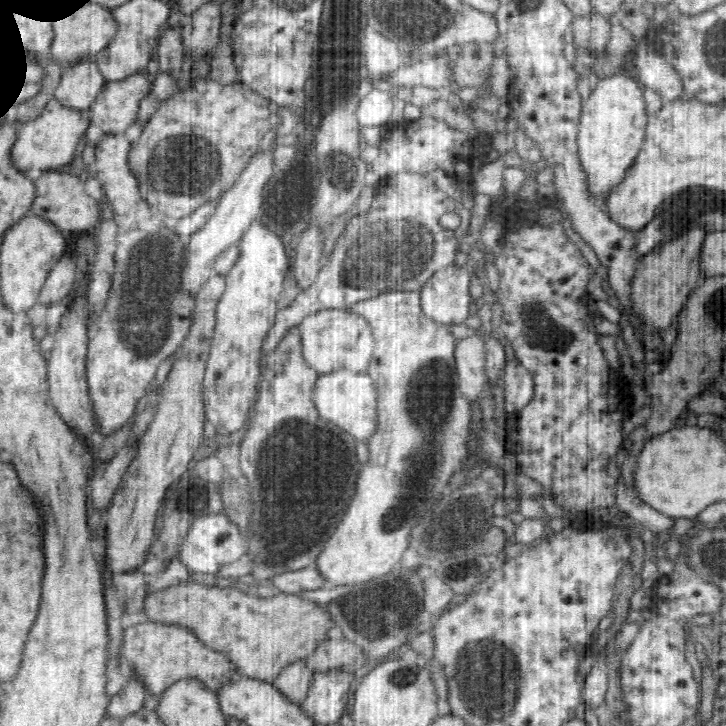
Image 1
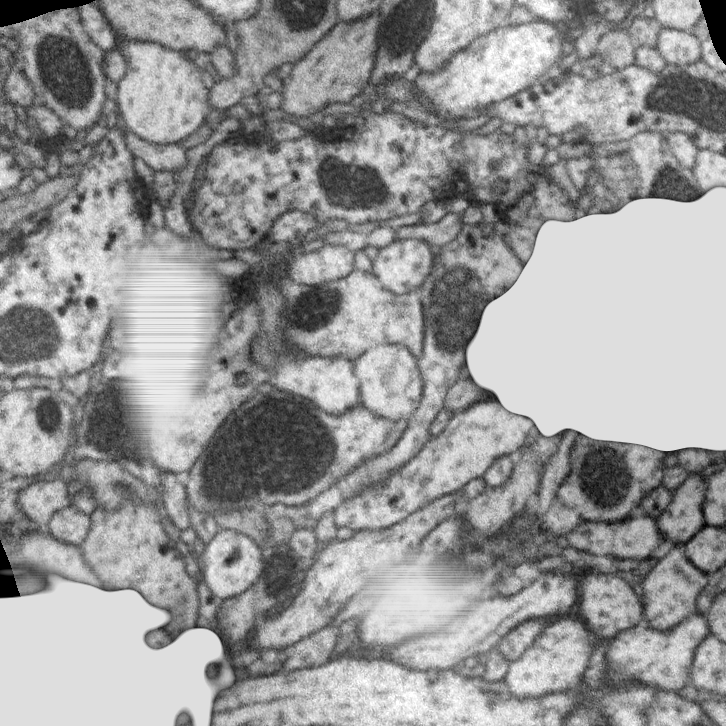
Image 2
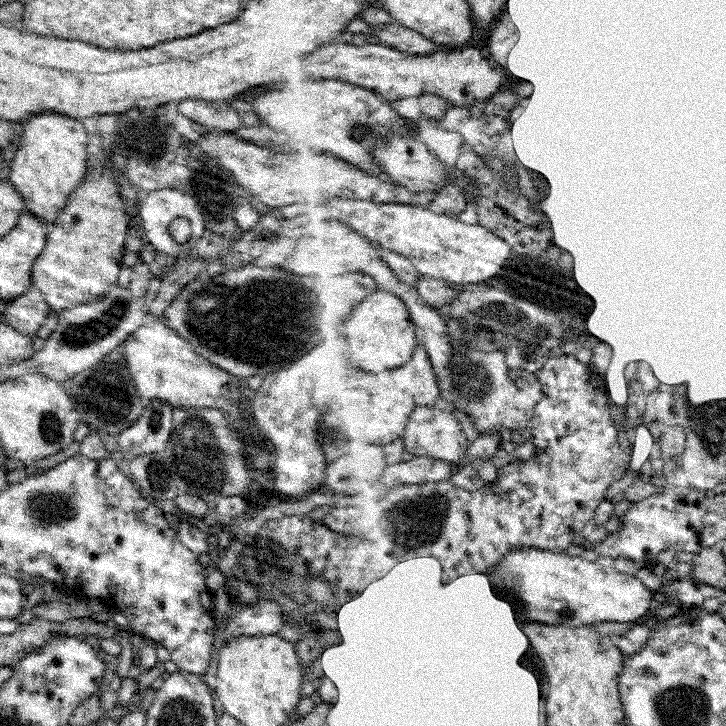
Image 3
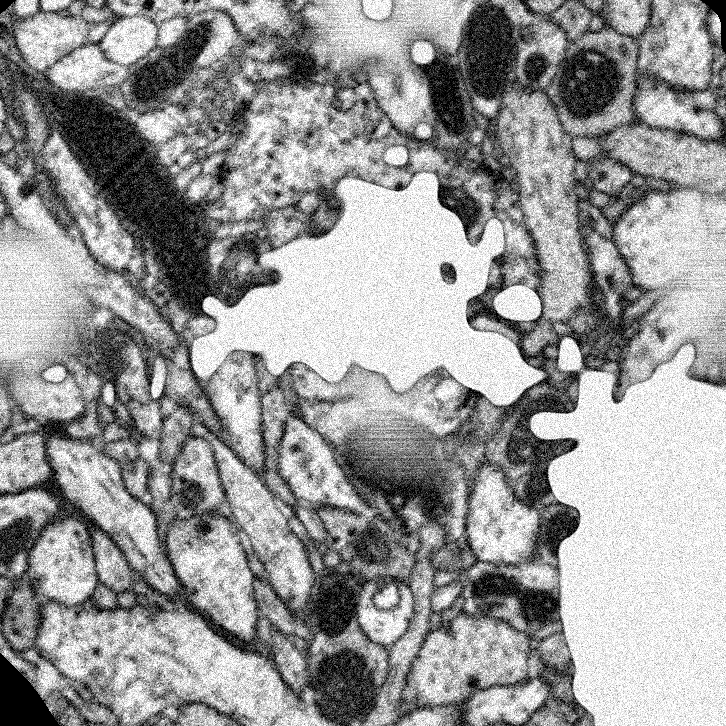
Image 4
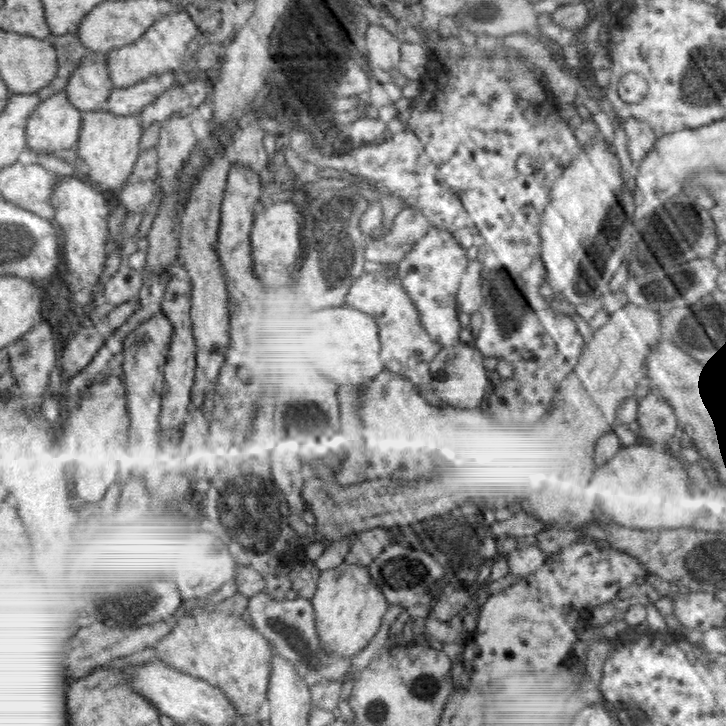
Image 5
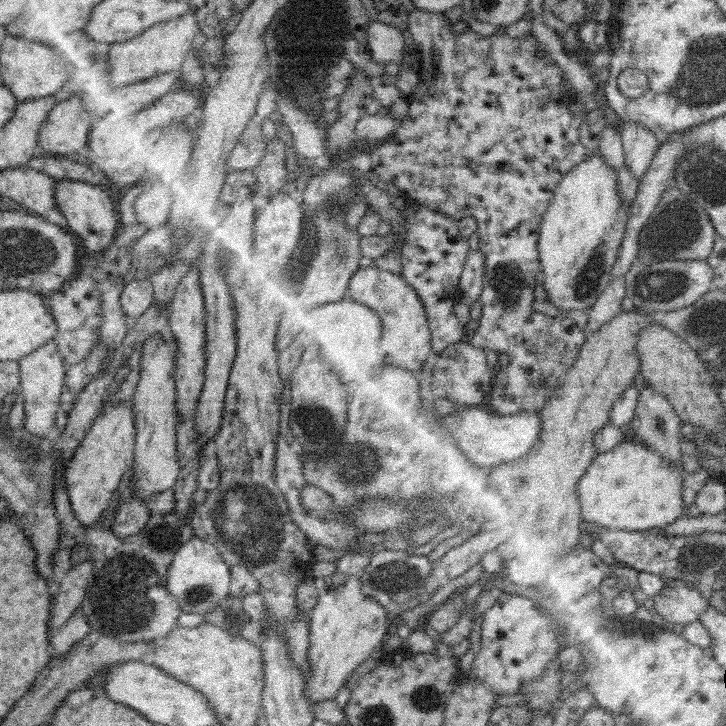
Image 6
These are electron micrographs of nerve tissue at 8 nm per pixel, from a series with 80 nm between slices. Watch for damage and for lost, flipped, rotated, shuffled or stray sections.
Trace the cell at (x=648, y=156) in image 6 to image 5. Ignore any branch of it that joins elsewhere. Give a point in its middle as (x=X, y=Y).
(x=640, y=138)

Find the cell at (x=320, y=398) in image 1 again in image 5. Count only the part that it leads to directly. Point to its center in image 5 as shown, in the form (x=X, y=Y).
(x=391, y=409)

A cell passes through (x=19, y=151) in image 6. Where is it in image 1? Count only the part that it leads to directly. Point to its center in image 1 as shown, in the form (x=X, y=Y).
(x=49, y=724)

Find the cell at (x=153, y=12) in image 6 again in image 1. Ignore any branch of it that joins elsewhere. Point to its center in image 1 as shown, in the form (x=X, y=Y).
(x=80, y=33)

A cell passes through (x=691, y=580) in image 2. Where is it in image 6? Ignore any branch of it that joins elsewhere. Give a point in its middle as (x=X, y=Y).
(x=66, y=130)

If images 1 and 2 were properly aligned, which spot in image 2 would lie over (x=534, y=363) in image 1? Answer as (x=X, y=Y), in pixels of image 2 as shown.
(x=311, y=200)

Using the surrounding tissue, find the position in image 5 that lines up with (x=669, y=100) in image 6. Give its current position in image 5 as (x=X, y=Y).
(x=668, y=106)

